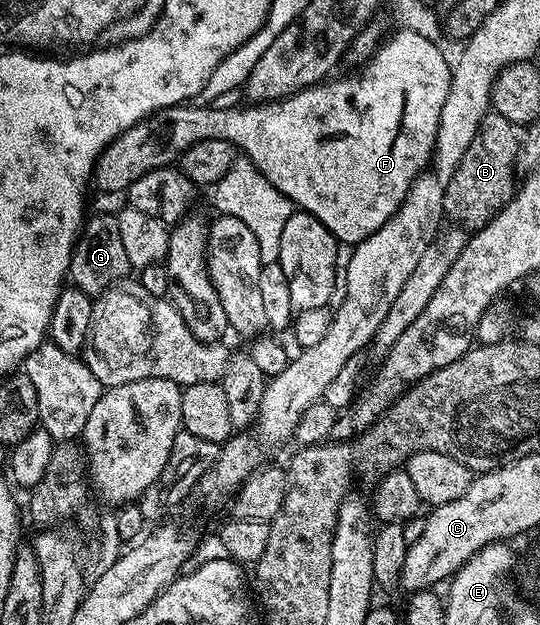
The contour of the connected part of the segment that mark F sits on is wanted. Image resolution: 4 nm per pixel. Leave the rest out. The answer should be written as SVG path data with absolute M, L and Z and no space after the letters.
M399 29L393 33L395 34L392 37L390 34L380 44L370 61L360 68L363 70L356 77L336 76L334 79L328 79L318 85L310 85L308 89L302 89L301 92L294 93L291 97L282 97L279 101L248 104L246 106L248 109L219 109L220 107L209 105L193 107L189 103L184 103L171 105L168 109L157 110L150 117L145 117L133 127L126 129L116 141L109 143L109 147L99 156L95 164L94 188L99 188L103 193L122 194L134 181L141 179L141 175L149 175L149 171L154 169L165 169L174 166L182 158L183 153L189 147L197 144L198 141L221 139L222 141L228 141L230 145L234 145L236 150L241 151L242 156L247 157L254 163L257 171L261 171L261 175L265 175L265 179L269 179L269 183L273 183L273 187L277 187L277 191L281 191L291 200L292 206L298 207L302 212L313 215L321 223L325 223L325 227L329 227L329 231L335 236L336 241L340 243L348 241L348 246L351 247L358 245L366 237L378 231L399 210L399 204L411 189L412 181L419 176L421 171L428 168L429 154L434 150L437 127L441 119L441 107L445 107L445 95L449 95L449 87L451 86L452 62L450 60L447 62L446 55L434 45L435 41L432 38L415 34L413 30L409 29Z

